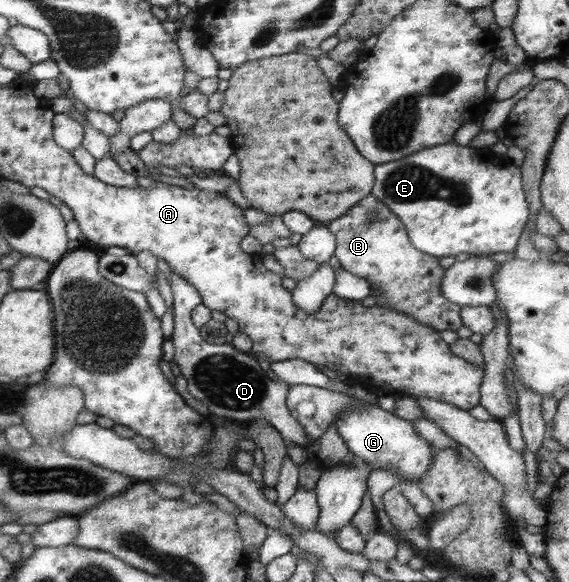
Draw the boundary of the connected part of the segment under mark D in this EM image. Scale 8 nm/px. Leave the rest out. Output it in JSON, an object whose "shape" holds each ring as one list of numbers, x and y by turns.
{"shape":[[172,272,171,294,173,298,173,333,169,338,173,344,173,361,186,380,188,394,204,404,210,415,223,417,226,420,236,419,243,422,262,420,270,425,284,441,306,448,309,445,303,426,290,414,285,405,286,391,289,384,270,381,258,366,257,359,249,354,234,350,225,342,210,344,204,342,191,321,190,312,200,304,199,292,188,284,181,276]]}

